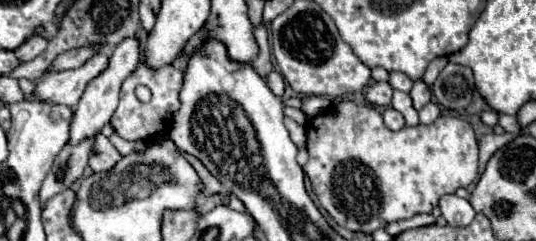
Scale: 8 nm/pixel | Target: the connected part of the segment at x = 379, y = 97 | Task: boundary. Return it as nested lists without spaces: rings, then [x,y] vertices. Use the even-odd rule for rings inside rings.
[[[374,82],[366,92],[368,102],[376,106],[388,106],[392,100],[392,86],[388,82]]]

